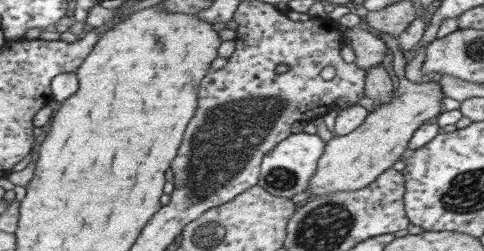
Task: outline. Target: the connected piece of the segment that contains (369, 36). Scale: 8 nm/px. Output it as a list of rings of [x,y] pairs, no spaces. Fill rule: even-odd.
[[[360,26],[349,27],[345,31],[345,35],[350,39],[350,44],[355,53],[354,64],[357,68],[367,71],[382,63],[387,51],[387,45],[383,39]]]

